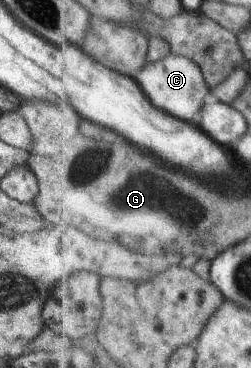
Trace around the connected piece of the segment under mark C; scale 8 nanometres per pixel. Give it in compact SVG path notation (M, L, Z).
M171 53L162 60L148 62L140 73L136 73L134 79L154 106L165 110L176 118L191 121L194 124L197 124L198 120L202 120L200 110L202 110L204 100L211 89L201 66L194 59Z

